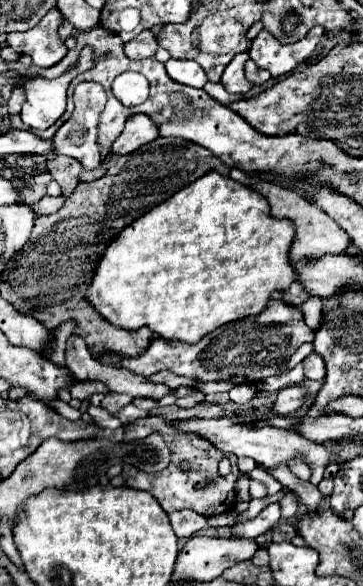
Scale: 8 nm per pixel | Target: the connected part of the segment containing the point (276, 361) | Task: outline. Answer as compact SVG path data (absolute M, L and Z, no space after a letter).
M275 301L261 315L249 319L239 319L237 323L227 323L217 331L211 331L201 339L201 343L165 343L165 339L153 337L153 343L135 357L101 355L103 365L123 367L137 375L151 375L161 369L169 369L175 375L183 375L201 383L207 381L235 381L243 379L249 383L261 383L271 375L279 375L287 359L305 341L313 341L313 331L305 325L303 313L295 305Z

